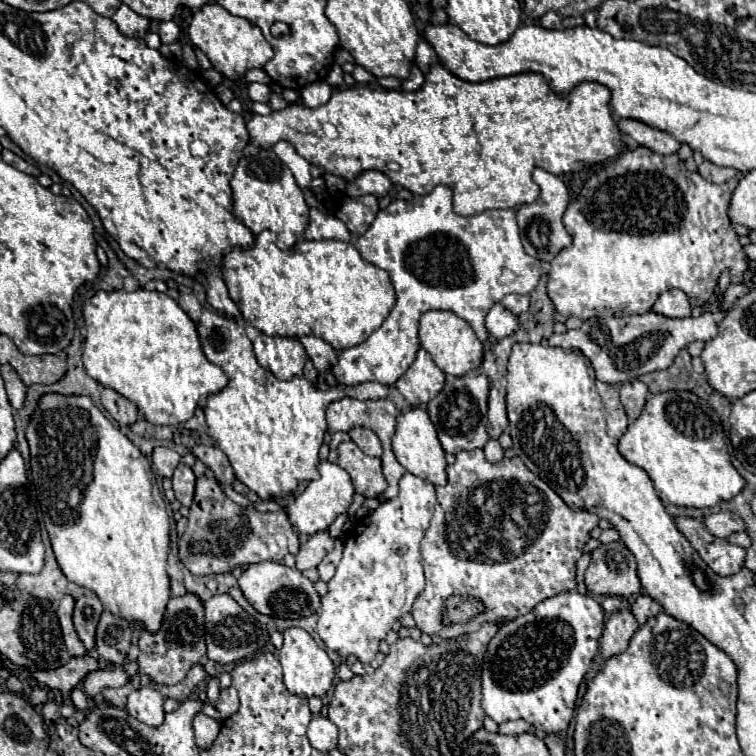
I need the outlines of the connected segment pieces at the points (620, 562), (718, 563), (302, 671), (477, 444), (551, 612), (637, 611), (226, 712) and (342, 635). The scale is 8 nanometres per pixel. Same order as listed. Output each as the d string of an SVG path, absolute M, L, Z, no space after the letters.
M622 542L598 546L590 556L586 588L592 596L638 596L640 580L632 552Z
M678 516L674 520L684 538L716 574L732 576L744 566L746 550L730 544L728 540L712 536L702 520L690 516Z
M288 628L284 632L284 646L280 650L280 664L284 668L284 684L288 692L300 696L300 698L324 698L328 690L334 684L336 668L328 654L312 640L312 636L302 628Z
M474 370L464 376L448 376L440 394L428 402L430 420L434 422L438 440L446 452L458 454L462 450L484 448L484 444L488 442L488 434L486 434L488 394L490 394L488 376Z
M576 590L560 592L554 598L548 598L536 608L524 616L518 616L516 620L500 626L494 640L488 644L484 666L482 666L482 710L486 716L490 716L496 724L508 722L508 720L526 720L532 724L538 732L544 734L556 734L568 728L576 698L578 698L578 686L584 680L592 658L598 652L598 638L604 628L604 610L602 606L586 594L578 594Z
M640 594L636 600L632 600L630 610L632 610L632 614L640 626L644 626L648 618L660 614L660 606L650 596L644 596L644 594Z
M230 686L230 688L222 690L222 692L220 692L218 706L216 706L216 710L220 712L220 716L222 716L222 718L228 718L228 716L232 716L238 708L240 708L240 700L238 700L236 688Z
M404 474L400 480L400 494L392 500L380 504L370 516L364 516L346 536L344 556L336 568L334 578L328 582L328 594L322 596L322 608L318 618L318 636L324 644L338 652L340 658L356 656L362 664L370 664L378 652L378 644L392 630L392 624L400 620L406 612L412 612L412 604L424 590L424 572L422 572L422 554L420 542L430 524L436 502L436 490L430 482Z

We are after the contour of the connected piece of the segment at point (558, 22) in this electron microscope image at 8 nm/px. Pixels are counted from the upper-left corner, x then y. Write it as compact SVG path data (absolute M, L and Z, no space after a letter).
M546 12L542 18L540 18L540 26L544 28L550 28L550 30L562 30L562 16L556 14L556 12Z

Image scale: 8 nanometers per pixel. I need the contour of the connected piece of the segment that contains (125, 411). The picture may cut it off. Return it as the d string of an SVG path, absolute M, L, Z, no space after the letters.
M102 388L100 400L102 400L104 410L106 410L120 426L130 426L130 424L136 422L136 418L138 418L138 408L136 408L128 398L124 398L122 394L118 394L116 390L112 390L112 388Z

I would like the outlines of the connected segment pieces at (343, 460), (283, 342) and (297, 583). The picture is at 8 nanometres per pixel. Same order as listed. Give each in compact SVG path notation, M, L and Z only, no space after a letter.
M352 440L338 446L338 464L354 480L356 492L364 498L378 498L386 490L386 478L382 474L382 460L366 456Z
M260 334L254 340L254 354L258 358L258 364L280 380L302 376L306 352L296 338Z
M260 562L248 566L240 574L238 586L254 610L272 618L304 618L314 614L320 606L320 596L316 594L314 584L296 568L288 568L278 562Z

